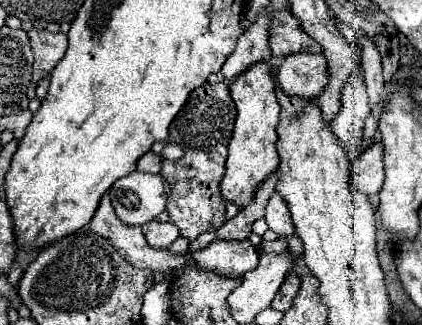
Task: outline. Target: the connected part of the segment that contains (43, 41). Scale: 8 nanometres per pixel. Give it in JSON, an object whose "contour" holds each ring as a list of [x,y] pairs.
{"contour":[[[29,29],[29,43],[33,51],[33,83],[39,83],[41,79],[49,77],[55,65],[61,61],[61,57],[67,51],[67,35],[63,33],[51,33],[45,29]]]}

